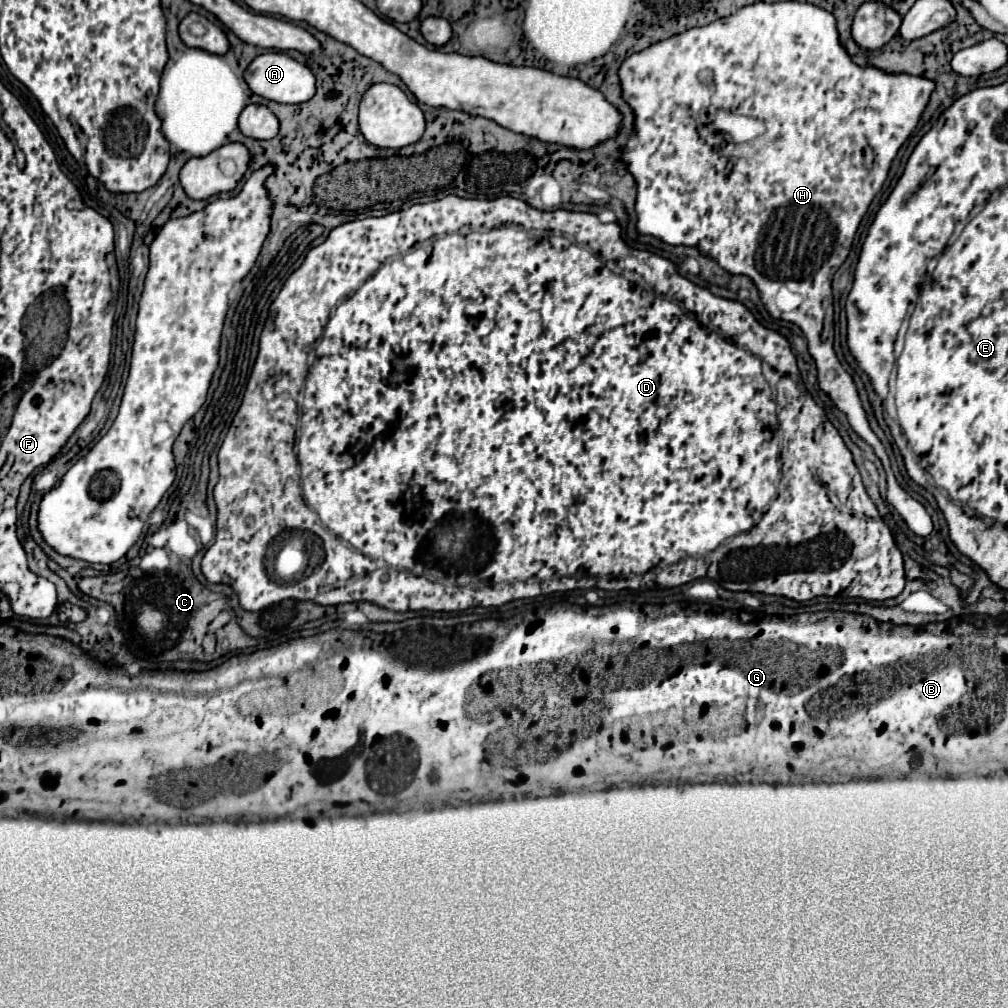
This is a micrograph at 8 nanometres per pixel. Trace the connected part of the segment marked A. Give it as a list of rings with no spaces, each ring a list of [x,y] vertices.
[[[267,52],[267,54],[257,56],[245,70],[245,80],[255,94],[267,100],[281,102],[281,104],[301,104],[301,102],[311,100],[315,94],[313,72],[305,64],[299,64],[297,60],[293,60],[291,56],[283,52]]]

